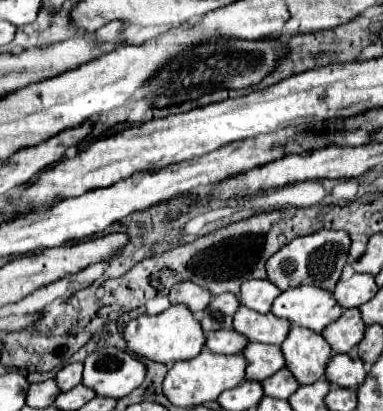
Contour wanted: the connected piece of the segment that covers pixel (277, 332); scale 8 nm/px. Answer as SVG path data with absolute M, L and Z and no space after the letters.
M243 305L233 317L233 331L255 343L281 345L289 327L291 323L287 323L287 319L279 319L273 313L257 313Z

